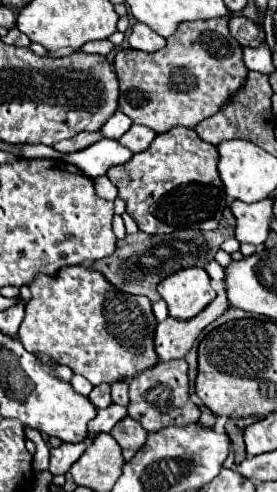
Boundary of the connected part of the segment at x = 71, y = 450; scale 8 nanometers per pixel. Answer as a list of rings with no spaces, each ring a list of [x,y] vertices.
[[[90,435],[80,443],[62,443],[60,447],[52,447],[50,449],[50,467],[48,467],[50,473],[52,475],[66,473],[80,459],[80,455],[88,449],[88,445],[92,445]]]

